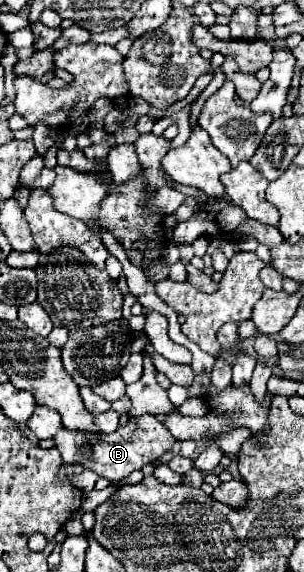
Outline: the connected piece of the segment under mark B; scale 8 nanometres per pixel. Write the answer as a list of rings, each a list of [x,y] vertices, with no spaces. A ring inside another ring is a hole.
[[[151,414],[129,418],[127,424],[119,426],[111,434],[103,432],[81,432],[81,430],[61,430],[59,436],[55,436],[55,448],[61,452],[63,462],[67,464],[81,464],[87,470],[97,472],[99,476],[107,480],[121,480],[129,476],[133,470],[141,470],[145,464],[153,464],[159,456],[169,452],[177,440],[171,436],[171,432]]]

